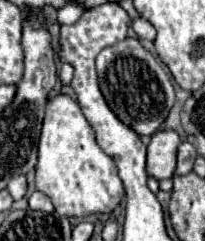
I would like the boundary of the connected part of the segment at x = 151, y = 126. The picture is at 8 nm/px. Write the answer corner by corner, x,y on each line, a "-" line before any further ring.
126,38
110,48
104,48
96,58
96,70
106,104
122,124
132,128
138,136
150,136
162,126
174,106
174,88
164,68
138,42
138,38

